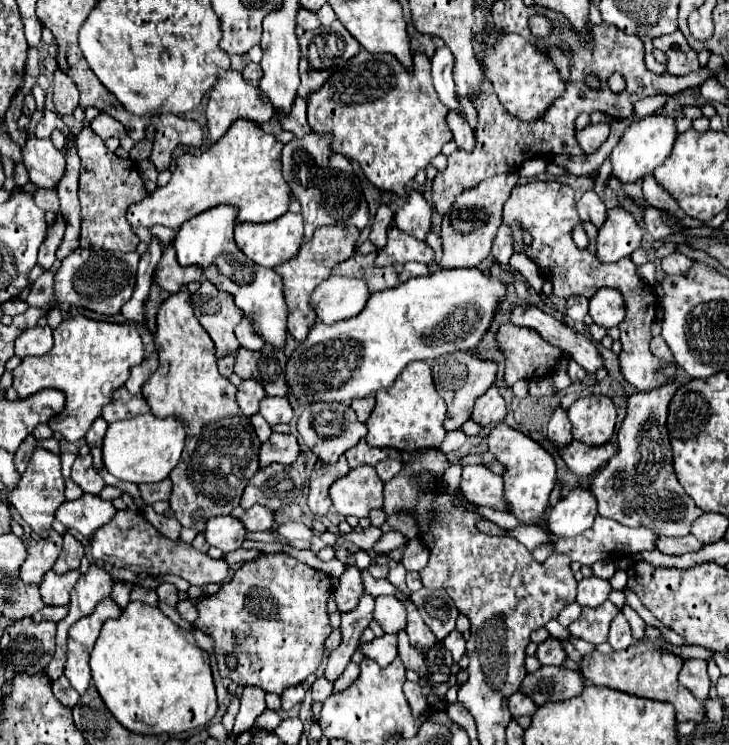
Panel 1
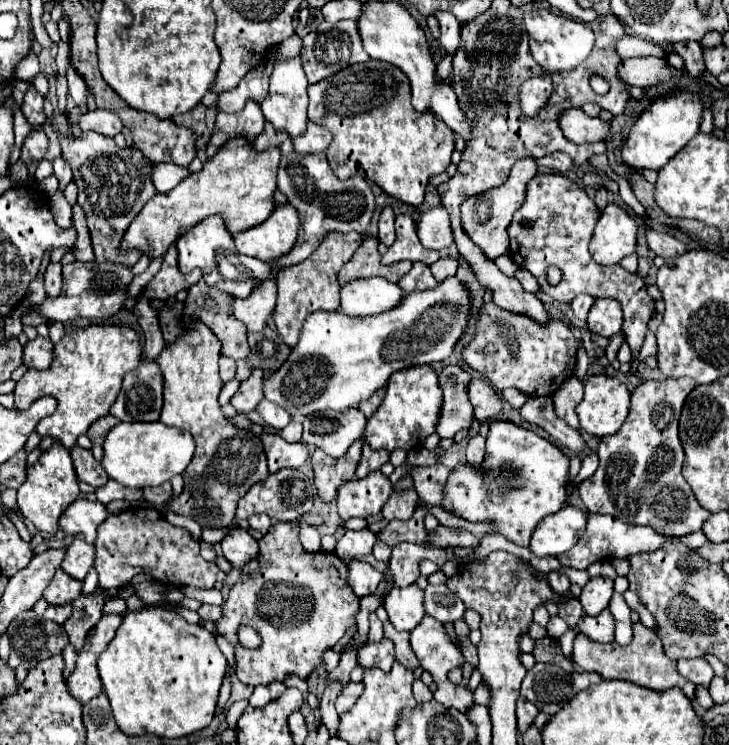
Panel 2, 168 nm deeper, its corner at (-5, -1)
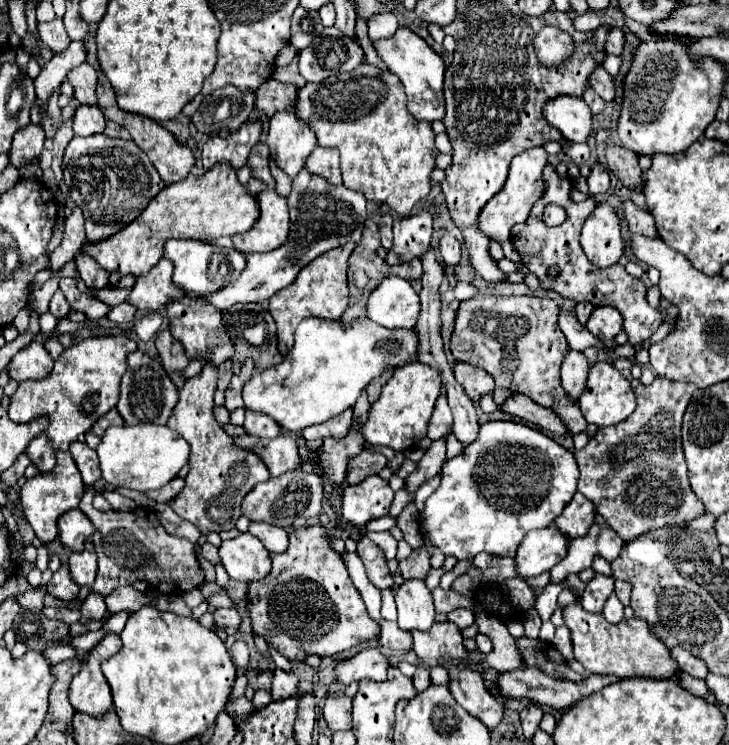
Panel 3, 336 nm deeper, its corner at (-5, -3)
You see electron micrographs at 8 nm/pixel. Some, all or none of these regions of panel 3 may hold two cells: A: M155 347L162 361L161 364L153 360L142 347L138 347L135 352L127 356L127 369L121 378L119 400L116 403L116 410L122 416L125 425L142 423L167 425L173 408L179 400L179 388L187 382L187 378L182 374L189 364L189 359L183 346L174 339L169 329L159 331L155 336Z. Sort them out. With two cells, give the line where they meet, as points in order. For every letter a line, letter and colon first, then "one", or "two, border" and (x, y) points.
A: two, border (161, 363), (167, 376), (178, 389)

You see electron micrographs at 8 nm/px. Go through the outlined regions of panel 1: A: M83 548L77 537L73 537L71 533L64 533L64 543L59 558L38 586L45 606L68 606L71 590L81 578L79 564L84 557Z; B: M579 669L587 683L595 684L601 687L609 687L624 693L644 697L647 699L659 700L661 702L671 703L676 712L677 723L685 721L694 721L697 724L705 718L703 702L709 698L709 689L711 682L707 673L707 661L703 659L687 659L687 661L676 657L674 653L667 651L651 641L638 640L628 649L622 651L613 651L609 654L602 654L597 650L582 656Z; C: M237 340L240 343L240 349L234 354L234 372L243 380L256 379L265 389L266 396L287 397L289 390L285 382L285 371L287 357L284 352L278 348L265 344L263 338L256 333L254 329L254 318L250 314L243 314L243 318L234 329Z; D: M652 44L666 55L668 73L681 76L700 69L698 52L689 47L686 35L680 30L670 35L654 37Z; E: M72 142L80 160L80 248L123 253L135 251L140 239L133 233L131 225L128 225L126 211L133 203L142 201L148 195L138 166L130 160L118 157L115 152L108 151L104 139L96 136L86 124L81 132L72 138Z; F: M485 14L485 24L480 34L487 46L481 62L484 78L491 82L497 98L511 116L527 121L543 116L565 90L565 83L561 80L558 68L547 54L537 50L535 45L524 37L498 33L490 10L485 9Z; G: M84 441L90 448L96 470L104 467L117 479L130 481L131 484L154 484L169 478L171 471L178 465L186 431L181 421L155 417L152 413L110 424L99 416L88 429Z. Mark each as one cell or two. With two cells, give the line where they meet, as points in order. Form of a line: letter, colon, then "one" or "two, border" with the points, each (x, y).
A: two, border (51, 570), (60, 573), (74, 569), (78, 570)
B: two, border (684, 661), (679, 669), (677, 679), (701, 701)
C: two, border (266, 344), (256, 350), (243, 346), (240, 347)
D: one
E: one
F: one
G: two, border (108, 424), (101, 443), (101, 457), (104, 466)

